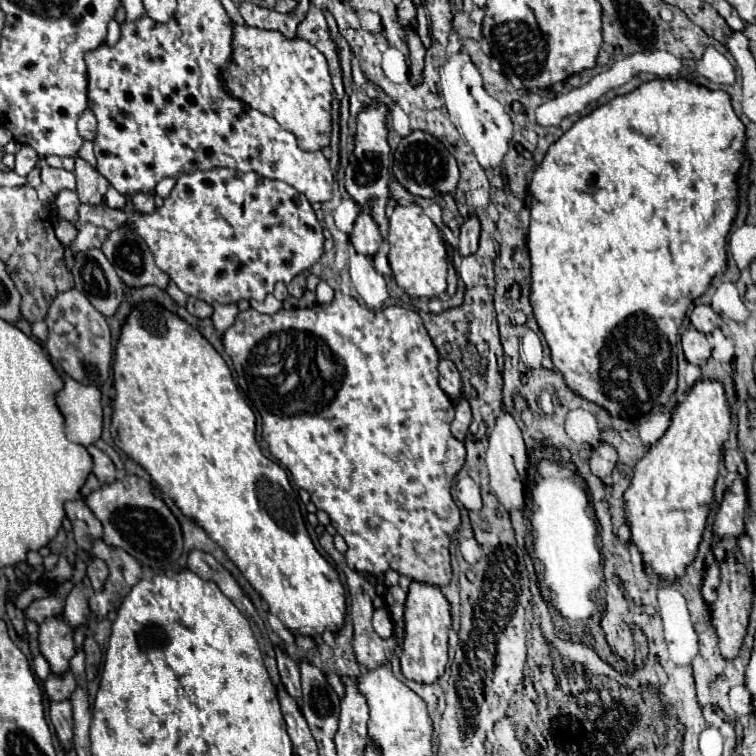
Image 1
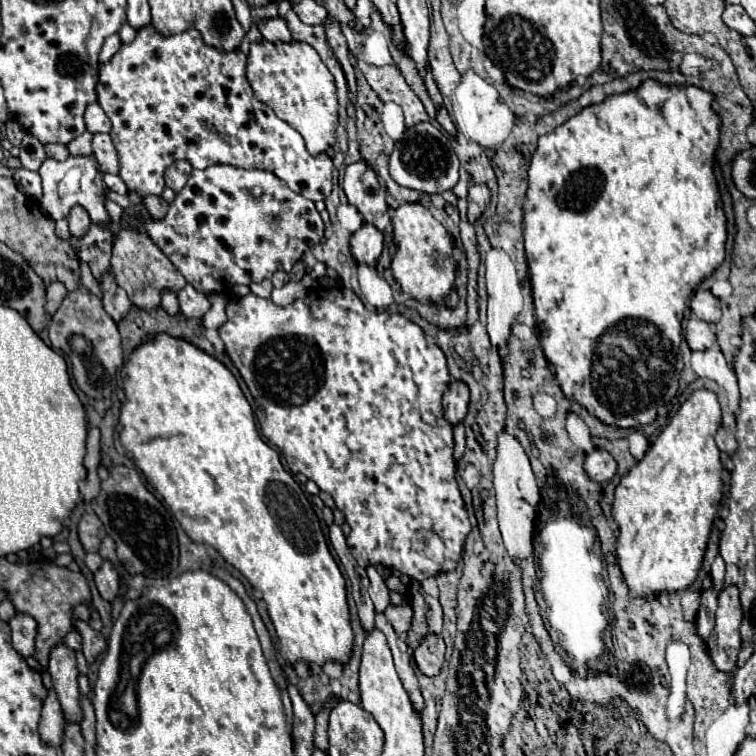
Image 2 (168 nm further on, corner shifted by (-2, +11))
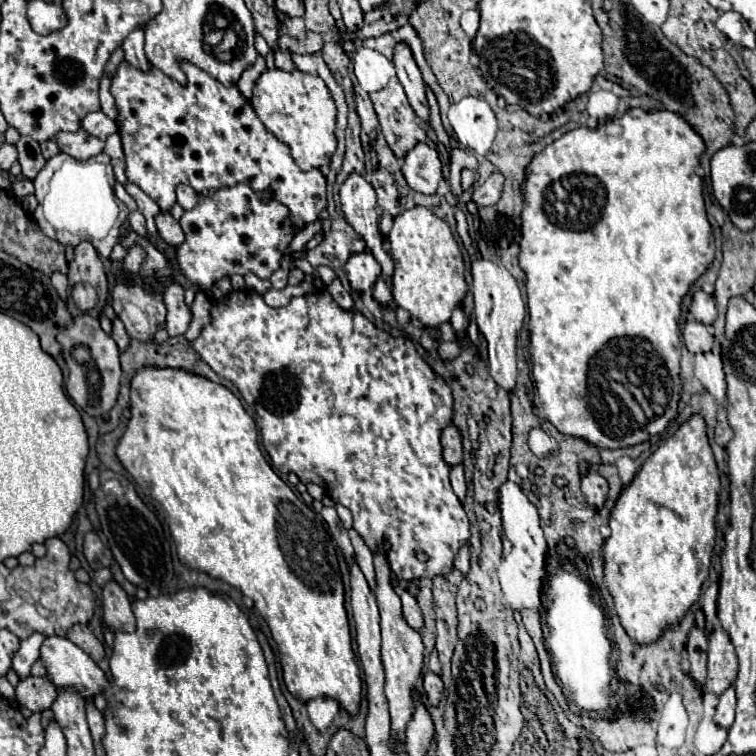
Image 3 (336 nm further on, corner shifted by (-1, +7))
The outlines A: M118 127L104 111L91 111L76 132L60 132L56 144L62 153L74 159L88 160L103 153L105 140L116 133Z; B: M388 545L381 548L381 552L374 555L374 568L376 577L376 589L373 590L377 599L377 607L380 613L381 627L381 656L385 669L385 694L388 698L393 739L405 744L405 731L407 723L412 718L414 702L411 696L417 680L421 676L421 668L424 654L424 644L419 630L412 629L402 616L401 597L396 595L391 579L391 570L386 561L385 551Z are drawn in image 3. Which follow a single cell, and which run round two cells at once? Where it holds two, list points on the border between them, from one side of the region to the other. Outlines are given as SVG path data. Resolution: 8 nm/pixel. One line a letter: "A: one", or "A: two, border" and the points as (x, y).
A: two, border (81, 128), (93, 134), (104, 140)
B: one

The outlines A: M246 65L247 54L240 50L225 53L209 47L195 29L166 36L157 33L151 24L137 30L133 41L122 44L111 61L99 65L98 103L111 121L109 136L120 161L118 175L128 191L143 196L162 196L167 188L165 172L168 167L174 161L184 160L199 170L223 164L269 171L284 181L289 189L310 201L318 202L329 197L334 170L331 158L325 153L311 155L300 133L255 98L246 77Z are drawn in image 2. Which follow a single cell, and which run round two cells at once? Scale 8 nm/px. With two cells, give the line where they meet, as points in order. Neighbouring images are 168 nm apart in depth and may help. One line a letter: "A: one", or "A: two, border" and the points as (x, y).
A: one

